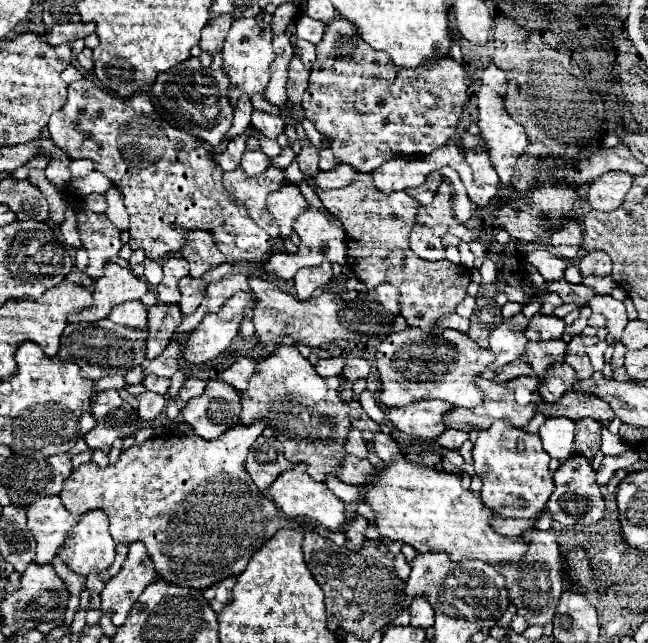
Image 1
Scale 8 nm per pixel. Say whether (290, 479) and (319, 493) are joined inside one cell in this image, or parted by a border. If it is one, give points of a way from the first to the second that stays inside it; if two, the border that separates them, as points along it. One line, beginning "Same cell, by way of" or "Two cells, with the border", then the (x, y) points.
Same cell, by way of (305, 488)

